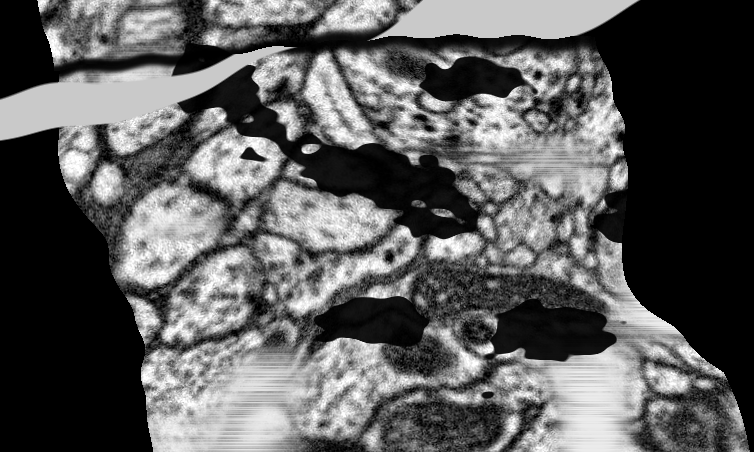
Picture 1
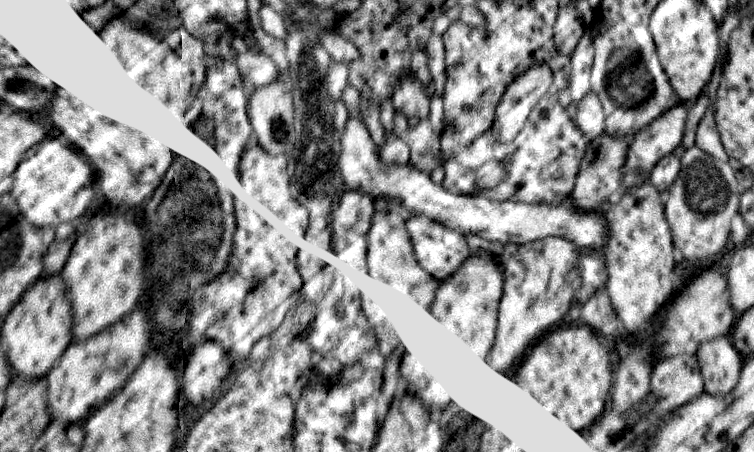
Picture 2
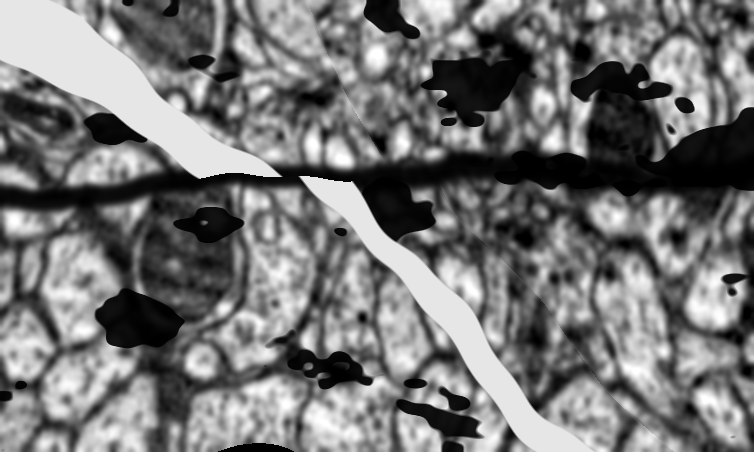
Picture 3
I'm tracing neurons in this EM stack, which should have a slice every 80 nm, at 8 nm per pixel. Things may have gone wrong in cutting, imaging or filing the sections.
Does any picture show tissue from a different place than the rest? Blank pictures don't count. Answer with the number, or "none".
none

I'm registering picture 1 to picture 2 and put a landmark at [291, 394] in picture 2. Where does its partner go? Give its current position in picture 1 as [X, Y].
[247, 345]

